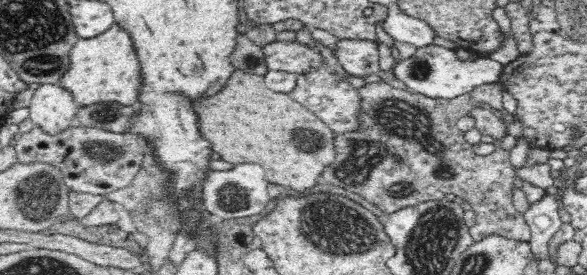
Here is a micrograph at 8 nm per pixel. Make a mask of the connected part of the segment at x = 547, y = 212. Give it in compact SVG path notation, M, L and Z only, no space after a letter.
M545 192L538 203L530 207L522 215L531 231L529 239L532 248L532 259L544 259L548 256L548 241L562 225L558 210L562 207L559 195Z

